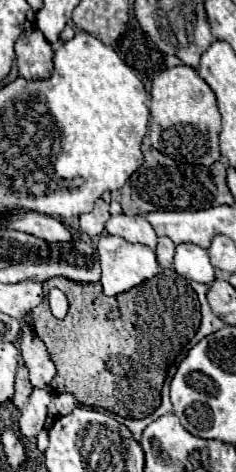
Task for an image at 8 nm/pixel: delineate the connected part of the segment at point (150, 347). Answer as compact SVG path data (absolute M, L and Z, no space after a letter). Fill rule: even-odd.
M171 267L171 269L163 269L143 285L137 285L127 293L119 293L119 297L107 297L99 281L77 283L77 281L67 281L65 277L53 277L51 281L45 281L43 291L45 291L43 303L37 305L29 315L35 335L39 333L39 339L45 343L49 357L57 369L51 381L51 389L57 393L75 395L79 405L101 407L121 417L143 419L151 415L161 403L161 387L167 377L169 365L193 339L201 321L197 293L193 293L189 281L179 277L179 287L177 287L177 273ZM51 287L59 287L69 299L69 311L65 319L55 319L49 309Z

